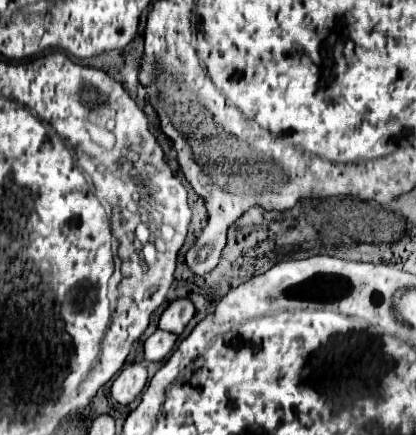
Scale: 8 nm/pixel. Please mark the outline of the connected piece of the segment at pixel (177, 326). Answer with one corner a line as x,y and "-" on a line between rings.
176,299
162,313
158,329
174,333
174,335
182,335
184,327
188,325
188,321
192,317
194,317
194,305
192,305
192,301
190,299

